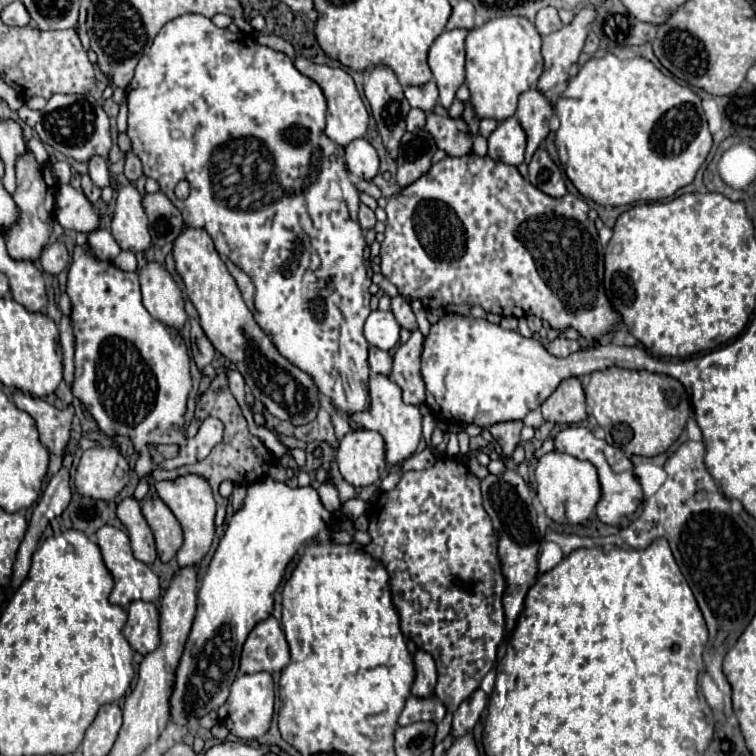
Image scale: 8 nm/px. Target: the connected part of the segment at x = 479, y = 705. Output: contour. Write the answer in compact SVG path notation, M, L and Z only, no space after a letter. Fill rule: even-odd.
M477 688L467 700L463 700L453 714L453 736L461 736L461 734L473 730L485 704L487 704L487 696L481 688Z

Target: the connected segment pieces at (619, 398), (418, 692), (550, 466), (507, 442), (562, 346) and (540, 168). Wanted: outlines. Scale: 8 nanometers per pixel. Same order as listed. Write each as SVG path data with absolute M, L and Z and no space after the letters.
M607 368L593 372L585 388L589 412L605 430L605 440L621 448L627 456L659 456L683 432L691 414L689 394L683 384L667 374L653 374L647 370Z
M417 650L413 658L415 658L415 684L411 688L411 694L423 698L433 694L437 682L437 670L429 652Z
M553 450L537 462L535 480L537 498L545 508L547 518L559 524L589 524L591 516L595 514L595 506L601 498L601 484L597 480L597 470L591 462L583 462L575 456Z
M509 420L509 422L499 422L499 424L493 424L491 428L487 428L493 436L493 440L501 446L501 454L503 456L511 456L515 446L521 442L519 438L519 432L523 428L523 422L521 420Z
M555 338L549 348L547 348L553 356L569 356L571 352L579 350L577 340L567 340L567 338Z
M537 148L533 160L529 162L529 182L549 196L563 196L567 192L561 170L543 148Z

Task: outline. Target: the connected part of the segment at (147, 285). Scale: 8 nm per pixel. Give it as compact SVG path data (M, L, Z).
M149 262L139 272L139 280L143 292L143 306L147 308L147 312L155 320L175 330L181 330L187 322L187 314L183 310L181 290L173 282L171 274L161 264Z

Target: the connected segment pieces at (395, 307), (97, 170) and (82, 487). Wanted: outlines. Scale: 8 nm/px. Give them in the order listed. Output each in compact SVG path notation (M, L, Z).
M395 296L395 298L391 300L391 310L393 310L393 314L395 314L395 318L397 318L397 322L399 322L401 328L405 328L405 330L409 330L409 332L417 330L415 314L413 314L411 306L405 302L403 296Z
M93 156L89 160L89 176L93 180L95 186L105 188L109 186L109 170L107 170L107 162L101 156Z
M89 448L83 452L75 488L81 496L95 500L113 500L127 484L129 464L117 448Z

